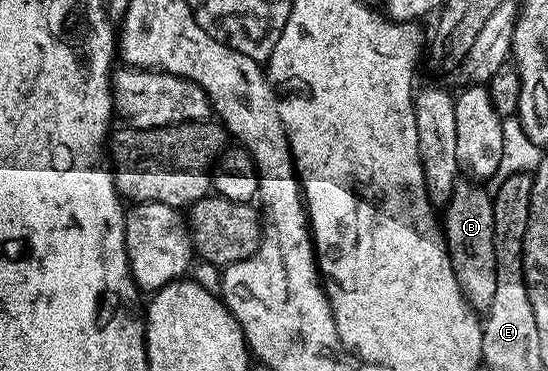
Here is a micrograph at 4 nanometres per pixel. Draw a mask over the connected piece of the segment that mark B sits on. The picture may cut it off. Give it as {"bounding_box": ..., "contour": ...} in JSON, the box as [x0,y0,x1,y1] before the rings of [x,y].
{"bounding_box":[442,180,498,312],"contour":[[[472,180],[457,181],[448,205],[442,210],[444,240],[448,243],[448,255],[458,276],[464,298],[473,311],[486,312],[490,300],[494,300],[494,287],[498,280],[498,268],[494,256],[494,208],[492,194],[483,185]]]}

